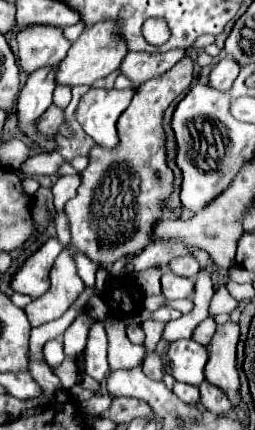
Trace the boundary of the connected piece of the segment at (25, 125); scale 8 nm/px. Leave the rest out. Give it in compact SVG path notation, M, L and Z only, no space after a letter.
M44 66L34 70L18 96L18 130L44 152L56 150L56 142L38 134L36 120L52 104L52 92L56 88L56 68Z

